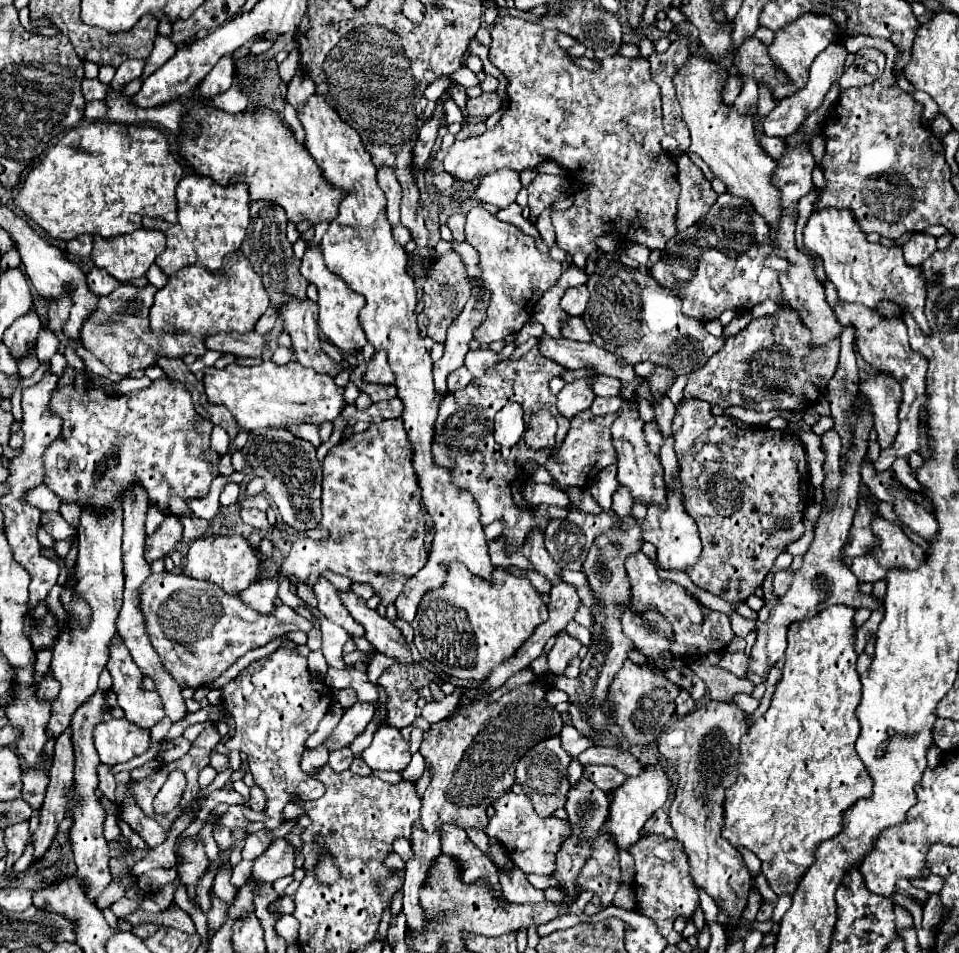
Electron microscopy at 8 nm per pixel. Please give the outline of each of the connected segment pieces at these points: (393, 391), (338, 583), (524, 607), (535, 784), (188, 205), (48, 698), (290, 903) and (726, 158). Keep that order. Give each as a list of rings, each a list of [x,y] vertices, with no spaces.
[[[365,381],[363,393],[367,393],[373,403],[377,403],[377,401],[383,401],[383,399],[393,399],[397,395],[397,387],[395,385],[375,385],[375,383]]]
[[[325,571],[325,573],[322,573],[321,576],[325,577],[326,579],[329,579],[331,583],[339,589],[341,592],[346,592],[350,589],[351,587],[351,581],[349,578],[339,575],[339,574],[333,574],[330,571]]]
[[[453,563],[443,587],[421,601],[417,619],[413,621],[415,645],[421,657],[433,663],[439,673],[481,685],[491,669],[513,659],[519,647],[547,619],[547,605],[529,579],[519,579],[497,567],[493,583],[489,583],[467,571],[467,567]]]
[[[559,735],[543,739],[533,749],[529,749],[525,757],[521,757],[521,761],[517,763],[517,771],[515,771],[517,783],[523,787],[523,791],[527,791],[533,803],[533,809],[539,817],[551,817],[555,809],[565,807],[567,791],[571,787],[569,785],[569,763],[571,763],[571,757],[561,747]]]
[[[193,173],[179,181],[177,199],[179,199],[179,219],[175,225],[157,217],[143,219],[145,229],[159,229],[167,237],[167,249],[155,259],[155,263],[169,277],[175,275],[179,269],[193,265],[193,263],[205,265],[211,271],[221,269],[225,255],[239,251],[243,237],[247,233],[249,193],[247,193],[245,183],[223,187],[209,177]]]
[[[51,675],[51,677],[47,677],[45,681],[39,683],[35,697],[37,697],[39,701],[43,701],[43,703],[53,703],[53,701],[57,699],[57,693],[59,693],[59,683],[57,683],[57,681],[53,679],[53,675]]]
[[[284,895],[268,906],[269,911],[278,910],[282,914],[292,914],[295,909],[294,896]]]
[[[693,55],[689,65],[685,65],[675,75],[677,99],[683,109],[683,121],[691,131],[691,145],[689,151],[697,153],[713,171],[727,185],[727,193],[739,199],[745,199],[753,205],[753,209],[769,223],[771,237],[777,235],[777,223],[781,223],[783,209],[781,209],[781,191],[773,185],[773,175],[779,163],[757,143],[753,131],[753,117],[739,115],[735,107],[727,107],[721,99],[721,87],[725,85],[727,71],[713,63],[713,59],[705,59]]]

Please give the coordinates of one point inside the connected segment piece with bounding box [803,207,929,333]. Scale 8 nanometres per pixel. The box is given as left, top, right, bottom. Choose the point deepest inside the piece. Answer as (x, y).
(862, 272)

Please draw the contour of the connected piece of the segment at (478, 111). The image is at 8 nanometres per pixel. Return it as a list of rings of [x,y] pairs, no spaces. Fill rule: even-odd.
[[[481,93],[477,99],[467,101],[467,111],[469,115],[493,115],[501,109],[501,99],[497,93]]]

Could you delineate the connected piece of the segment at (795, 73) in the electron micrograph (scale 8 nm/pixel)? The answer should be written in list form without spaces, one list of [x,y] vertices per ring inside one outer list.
[[[805,13],[799,19],[795,19],[793,23],[775,31],[775,39],[769,45],[769,53],[773,55],[773,59],[777,59],[777,63],[781,63],[781,67],[785,67],[785,73],[789,75],[789,79],[793,79],[793,87],[781,87],[781,91],[777,91],[777,99],[789,97],[795,91],[803,89],[807,83],[807,77],[809,77],[809,65],[813,63],[815,55],[821,53],[823,49],[827,49],[837,39],[839,39],[837,23],[831,17],[817,15],[817,13]]]

